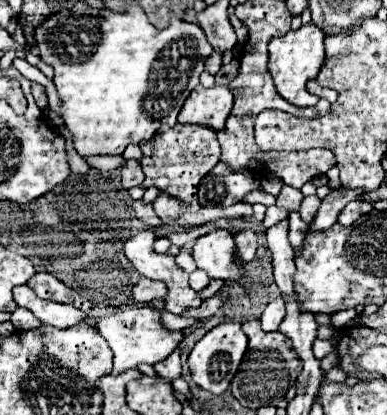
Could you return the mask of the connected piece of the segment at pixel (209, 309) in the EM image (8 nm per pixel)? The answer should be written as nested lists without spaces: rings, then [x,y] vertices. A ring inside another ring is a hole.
[[[211,296],[211,298],[207,298],[207,300],[203,300],[199,308],[187,308],[181,316],[205,320],[205,318],[211,318],[221,304],[223,304],[223,298],[221,298],[221,296]]]

